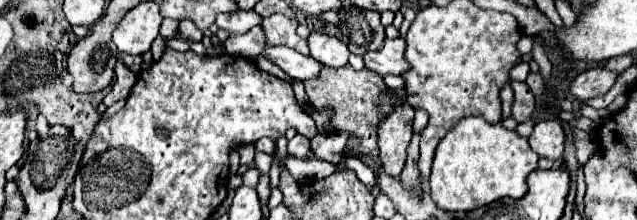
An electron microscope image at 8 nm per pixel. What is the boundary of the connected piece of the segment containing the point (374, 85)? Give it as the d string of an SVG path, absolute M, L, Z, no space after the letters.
M349 63L333 69L333 67L325 67L321 69L319 77L307 79L303 81L305 85L305 93L309 97L309 105L313 109L325 109L329 107L331 113L331 125L335 129L335 133L351 133L347 145L345 145L345 157L347 153L353 149L359 157L359 161L363 161L369 169L375 171L375 177L379 175L381 169L381 161L379 161L379 153L377 153L377 127L379 123L393 113L397 99L393 97L393 91L383 83L383 77L377 73L371 73L369 69L361 69L355 71Z

